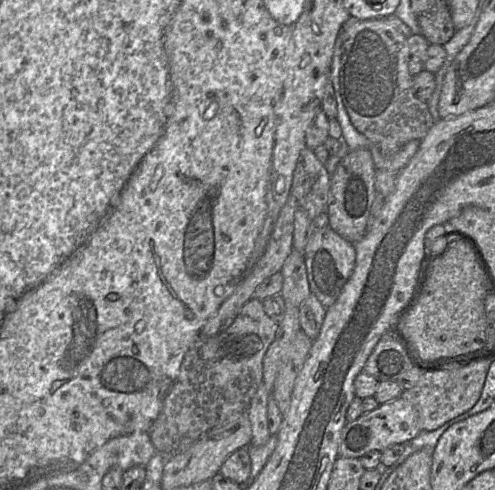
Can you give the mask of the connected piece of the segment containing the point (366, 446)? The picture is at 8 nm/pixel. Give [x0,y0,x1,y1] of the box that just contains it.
[338,397,419,458]

